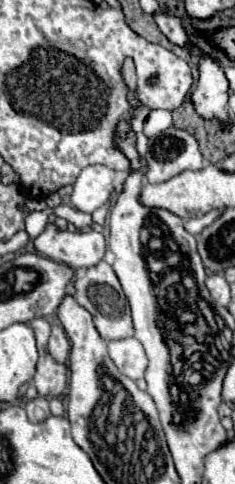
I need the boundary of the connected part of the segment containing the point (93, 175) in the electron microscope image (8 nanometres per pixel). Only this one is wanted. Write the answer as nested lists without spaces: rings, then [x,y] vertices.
[[[88,166],[74,182],[70,202],[80,212],[92,214],[96,208],[100,208],[110,200],[112,190],[114,190],[114,170],[106,166]]]

